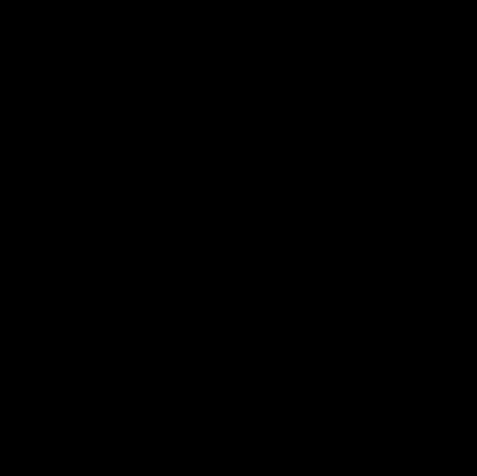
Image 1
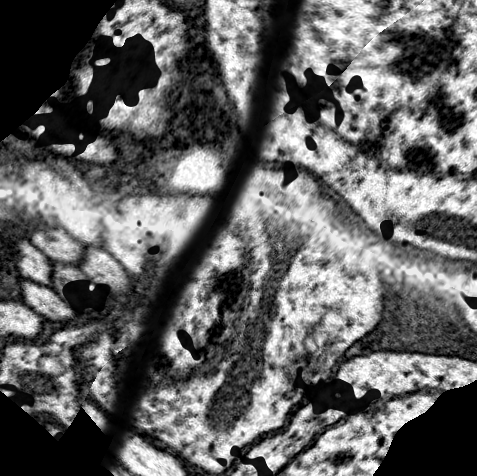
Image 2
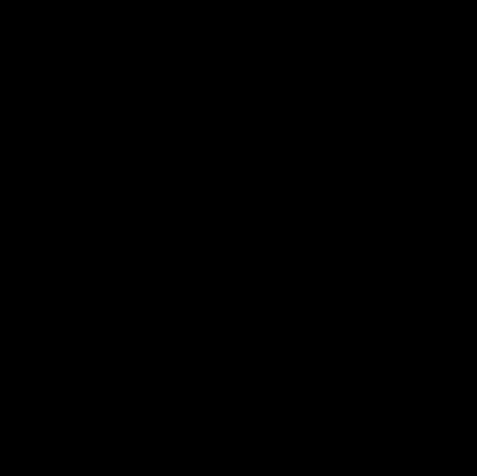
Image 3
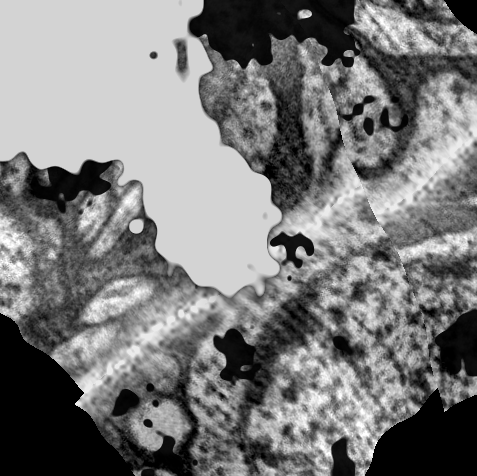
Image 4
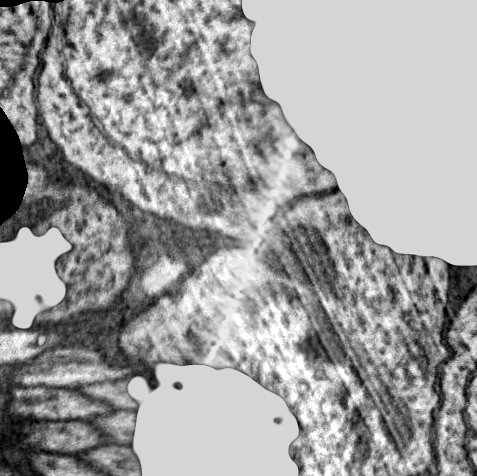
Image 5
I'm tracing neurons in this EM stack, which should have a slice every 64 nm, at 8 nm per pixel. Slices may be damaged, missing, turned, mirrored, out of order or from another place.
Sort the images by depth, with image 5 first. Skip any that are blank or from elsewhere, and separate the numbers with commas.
5, 2, 4

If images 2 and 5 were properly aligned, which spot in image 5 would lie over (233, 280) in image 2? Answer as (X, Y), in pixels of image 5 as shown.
(319, 346)

